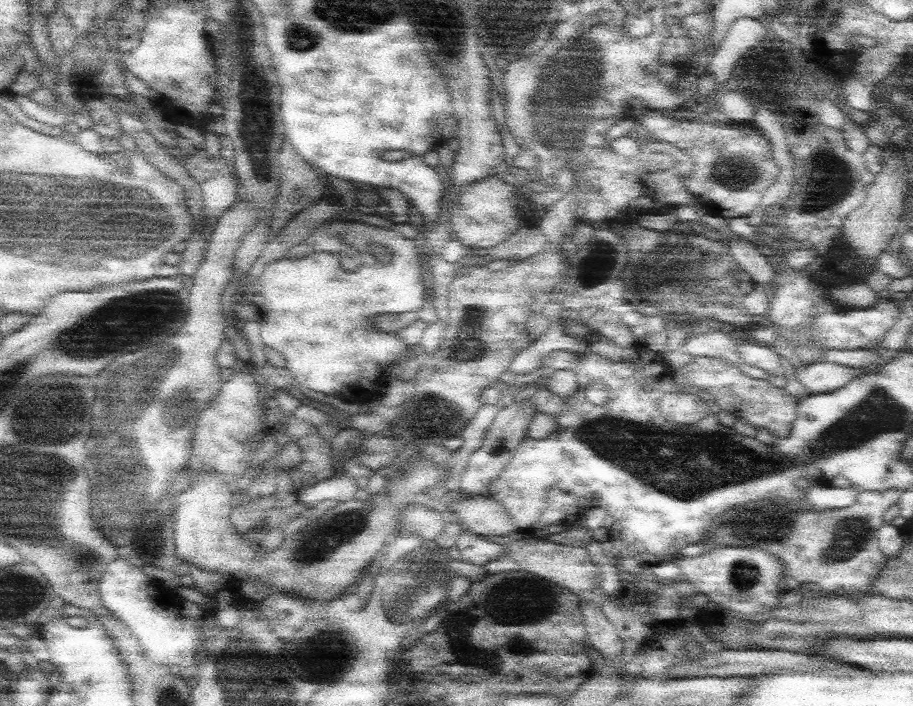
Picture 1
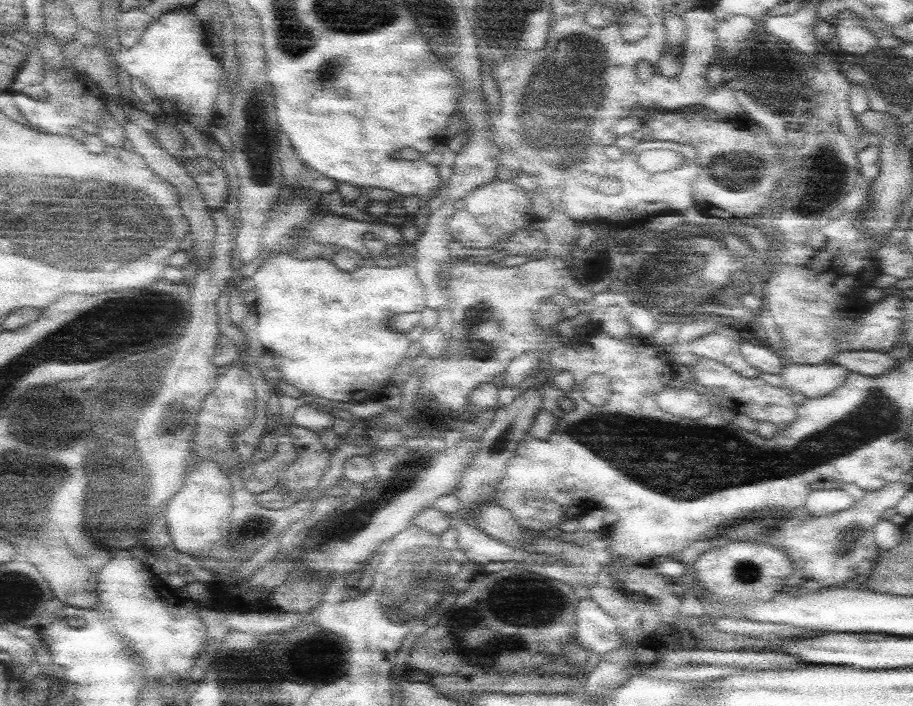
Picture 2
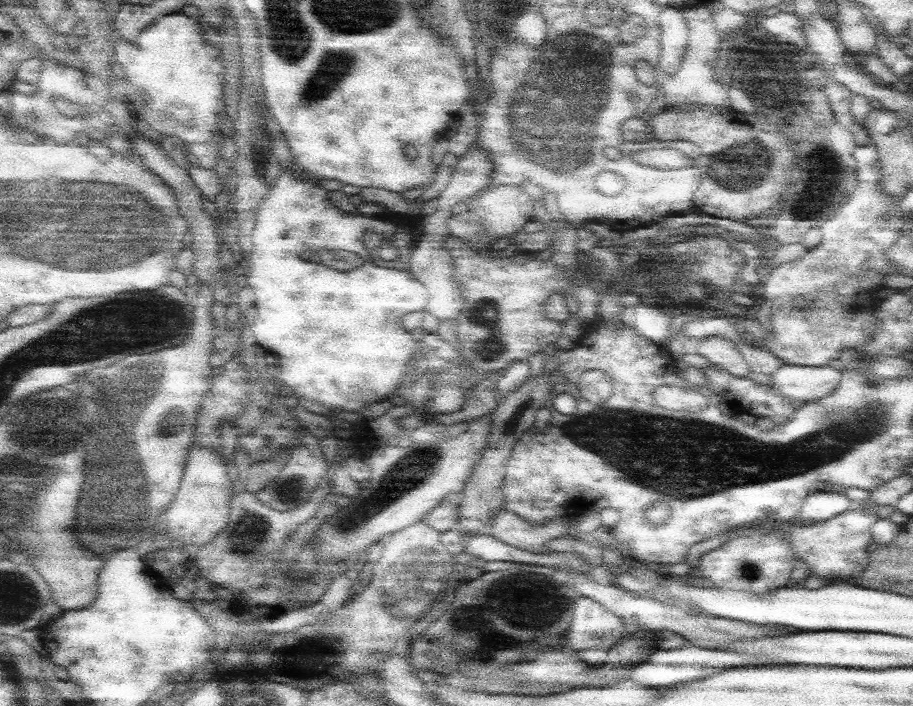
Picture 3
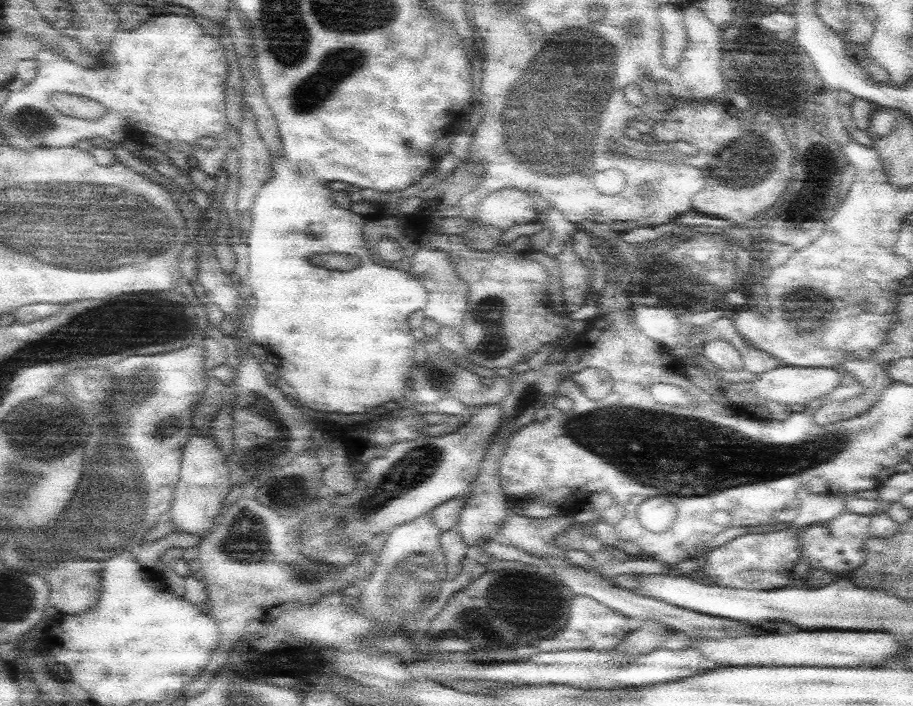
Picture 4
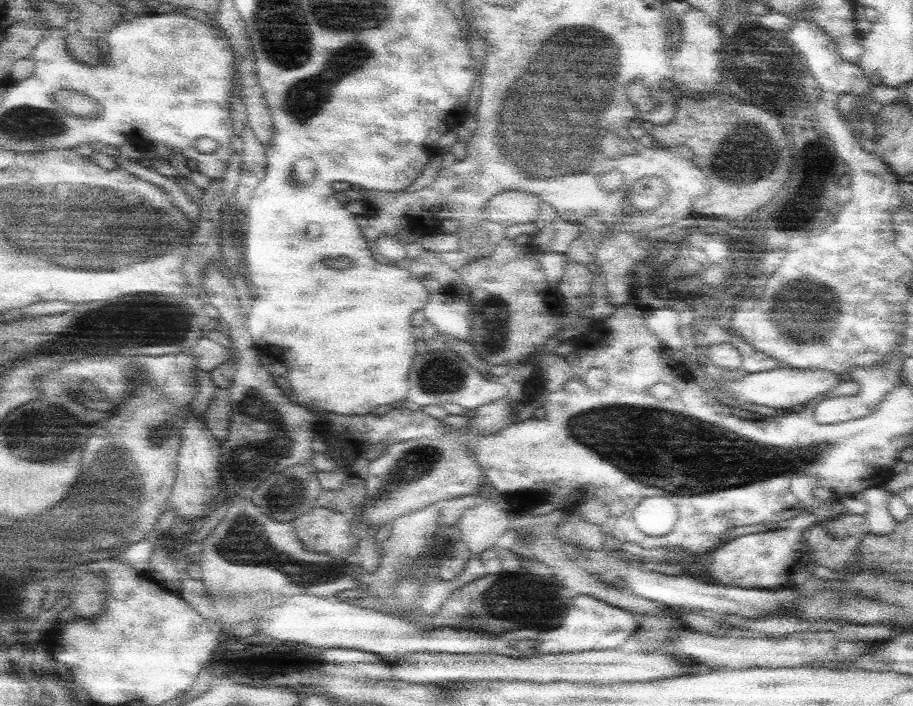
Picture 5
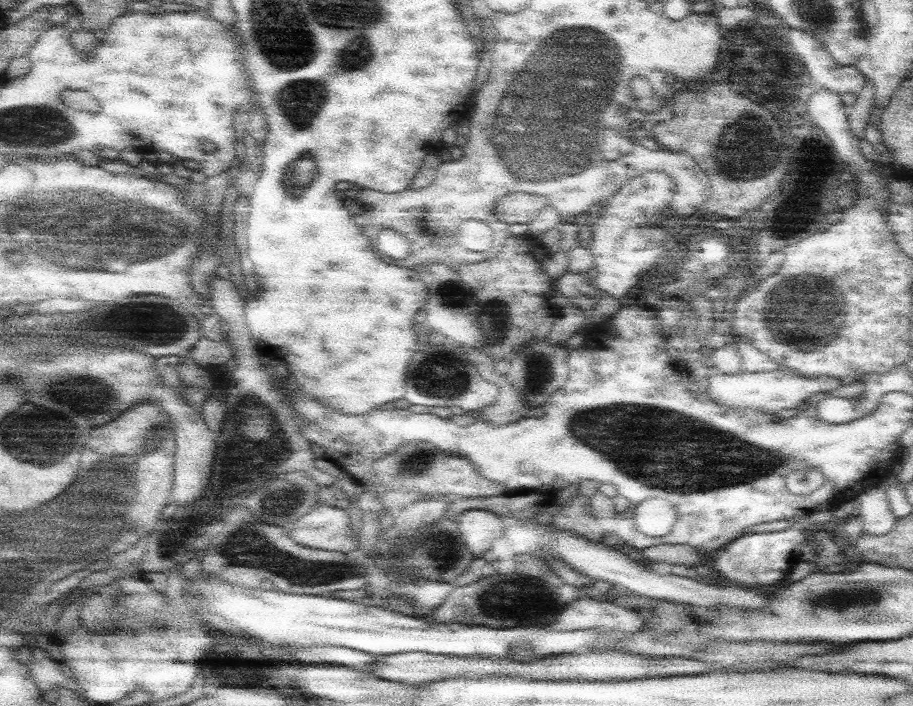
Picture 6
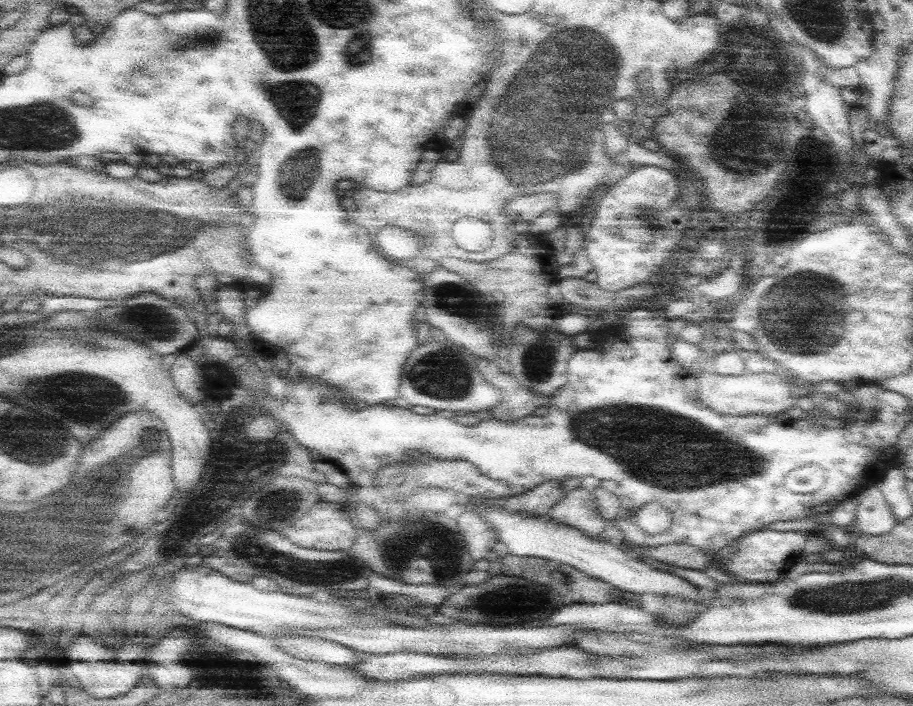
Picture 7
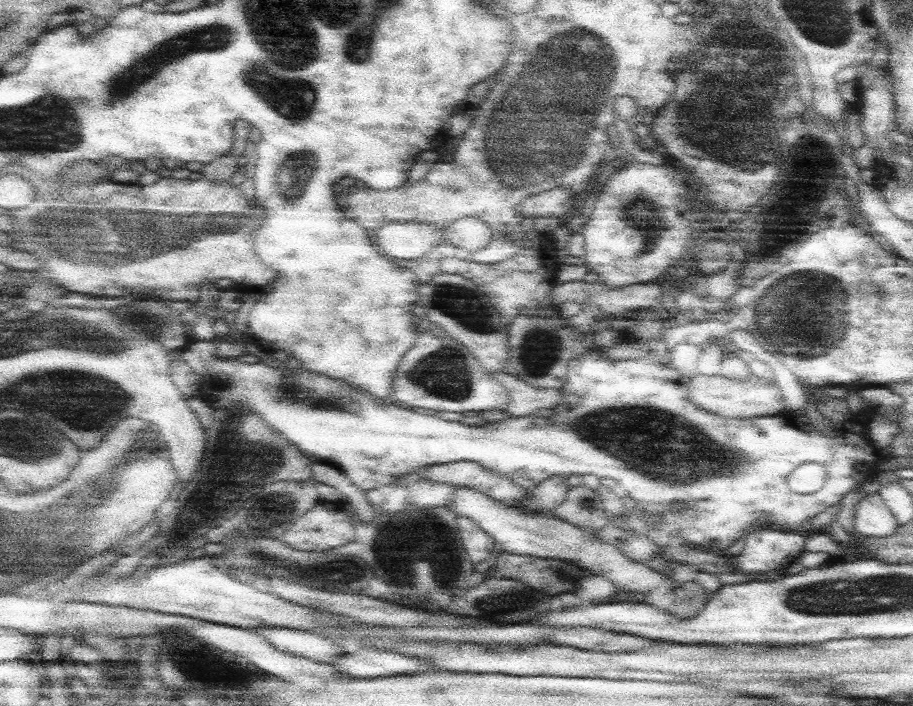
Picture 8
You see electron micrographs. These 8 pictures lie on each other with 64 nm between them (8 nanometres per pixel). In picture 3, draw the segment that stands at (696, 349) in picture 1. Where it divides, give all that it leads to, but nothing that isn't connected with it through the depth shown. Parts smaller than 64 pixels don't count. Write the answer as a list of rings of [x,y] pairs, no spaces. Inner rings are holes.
[[[711,336],[699,342],[699,354],[705,356],[711,364],[725,368],[733,376],[747,374],[747,362],[741,358],[741,350],[735,348],[729,340],[723,340],[721,336]]]

